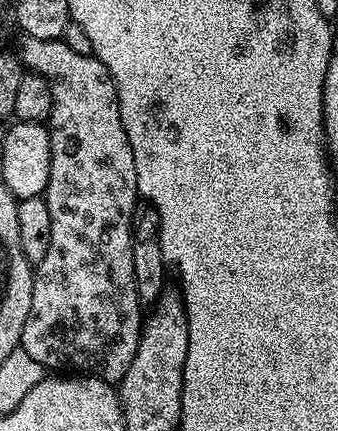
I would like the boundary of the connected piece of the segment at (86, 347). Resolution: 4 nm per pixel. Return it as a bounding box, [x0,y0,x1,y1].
[16,37,144,384]

